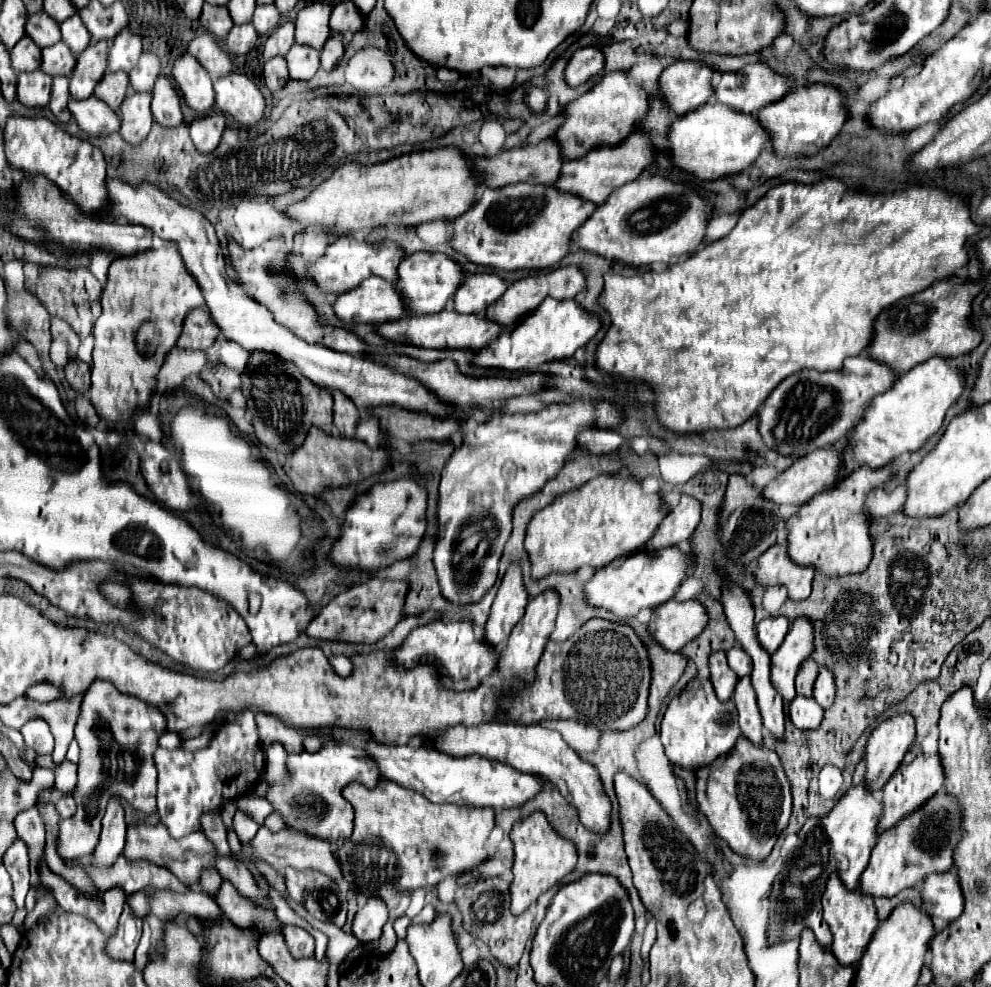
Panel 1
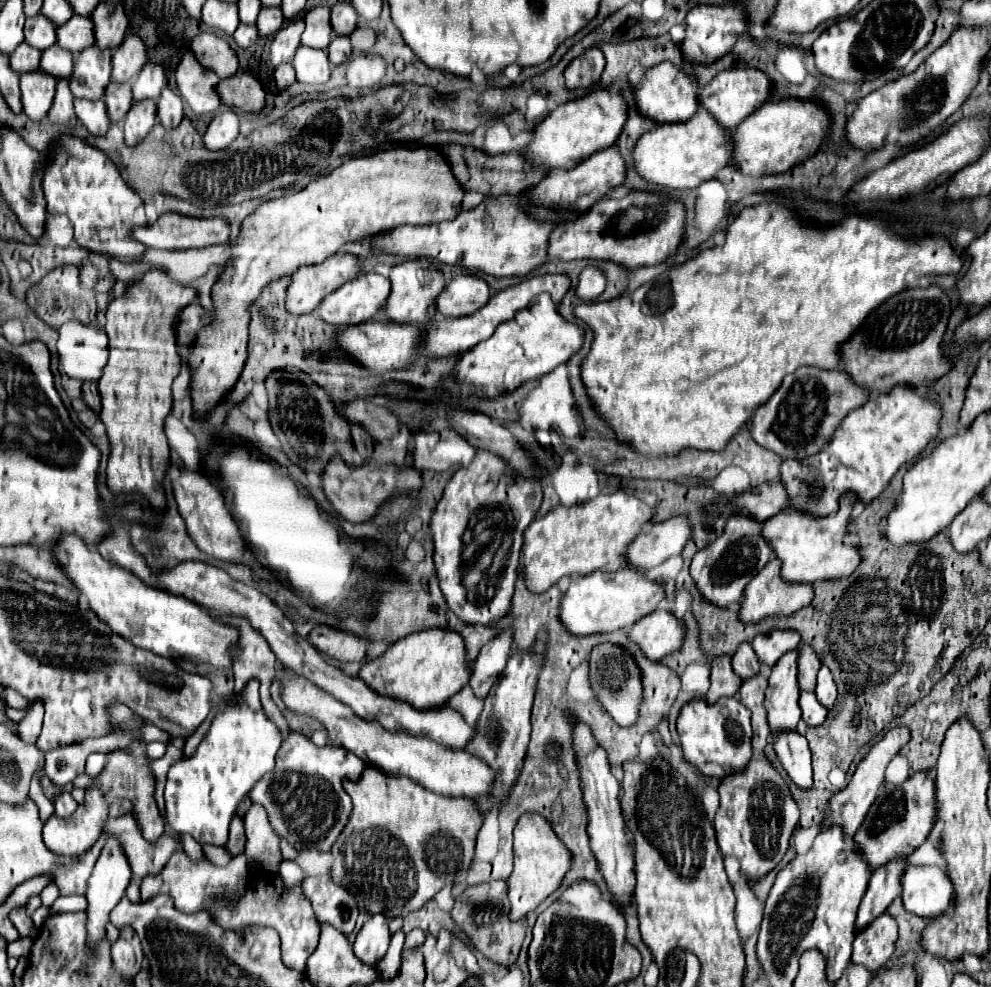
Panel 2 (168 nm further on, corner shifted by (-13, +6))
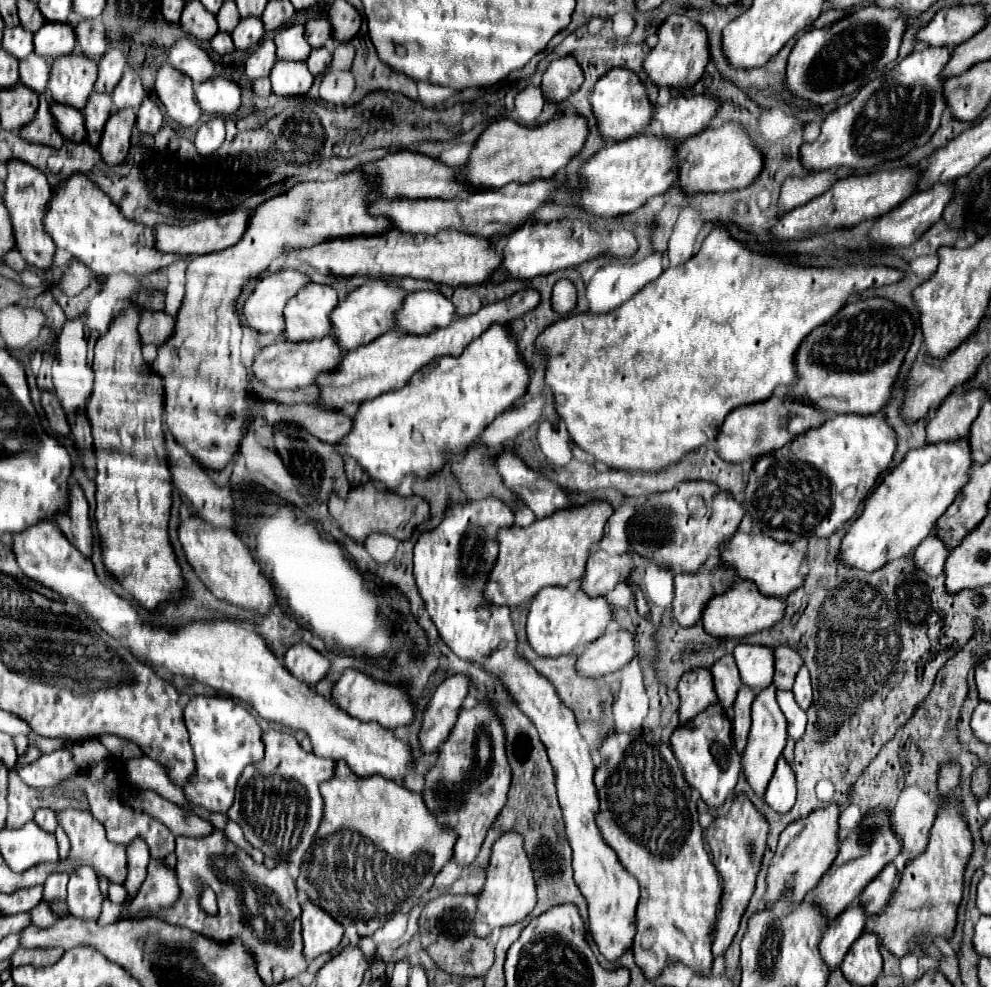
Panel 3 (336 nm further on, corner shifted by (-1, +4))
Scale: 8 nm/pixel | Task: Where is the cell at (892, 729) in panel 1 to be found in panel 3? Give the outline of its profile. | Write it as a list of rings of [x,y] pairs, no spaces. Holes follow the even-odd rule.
[[[832,803],[828,807],[814,809],[810,815],[790,823],[782,831],[776,855],[768,869],[768,881],[766,881],[768,891],[764,895],[764,903],[760,905],[760,909],[774,903],[780,897],[780,891],[784,887],[794,889],[794,901],[804,899],[804,895],[816,887],[820,877],[828,871],[828,867],[834,863],[834,859],[838,855],[838,845],[840,845],[840,837],[836,835],[836,831],[840,829],[838,819],[840,819],[838,803]]]

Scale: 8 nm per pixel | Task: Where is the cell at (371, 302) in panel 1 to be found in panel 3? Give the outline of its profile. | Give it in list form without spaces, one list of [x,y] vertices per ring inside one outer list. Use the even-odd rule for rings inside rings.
[[[310,283],[296,297],[292,297],[284,309],[286,335],[290,341],[322,339],[332,333],[332,311],[338,305],[338,293],[334,287]]]

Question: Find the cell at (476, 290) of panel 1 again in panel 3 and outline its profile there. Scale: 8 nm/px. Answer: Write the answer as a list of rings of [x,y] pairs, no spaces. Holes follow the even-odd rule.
[[[414,291],[406,295],[396,313],[396,325],[404,333],[428,335],[428,331],[436,331],[436,327],[448,327],[454,317],[454,303],[440,291]]]

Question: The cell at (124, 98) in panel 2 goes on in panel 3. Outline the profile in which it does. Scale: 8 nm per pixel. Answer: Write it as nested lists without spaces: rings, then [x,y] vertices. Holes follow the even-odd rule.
[[[94,91],[82,109],[84,113],[84,127],[86,127],[86,137],[92,147],[98,147],[100,135],[104,131],[104,123],[108,121],[112,113],[112,97]]]

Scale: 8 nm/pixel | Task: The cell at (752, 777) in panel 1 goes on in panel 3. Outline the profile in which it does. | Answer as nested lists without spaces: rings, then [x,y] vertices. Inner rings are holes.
[[[738,793],[724,817],[714,817],[710,827],[706,829],[706,843],[710,847],[712,863],[718,869],[718,873],[724,879],[724,895],[720,901],[720,917],[716,921],[716,933],[712,941],[712,953],[714,957],[722,955],[728,945],[734,939],[734,933],[738,931],[738,923],[742,913],[748,907],[748,901],[756,887],[756,877],[760,871],[760,863],[766,851],[766,839],[768,839],[770,825],[760,813],[760,809],[748,799],[746,793]]]

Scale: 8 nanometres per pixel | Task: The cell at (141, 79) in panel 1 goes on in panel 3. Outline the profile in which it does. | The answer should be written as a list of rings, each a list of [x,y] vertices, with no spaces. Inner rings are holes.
[[[126,69],[120,83],[116,85],[116,91],[112,93],[112,101],[114,101],[114,109],[124,109],[124,107],[132,107],[138,109],[142,99],[146,97],[146,89],[142,85],[140,75],[134,69]]]

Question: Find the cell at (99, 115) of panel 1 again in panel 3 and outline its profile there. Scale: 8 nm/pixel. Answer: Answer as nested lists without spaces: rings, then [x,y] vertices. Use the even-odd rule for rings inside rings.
[[[50,103],[50,113],[56,119],[62,135],[74,143],[82,143],[86,139],[84,131],[84,115],[74,107],[64,107],[62,103]]]

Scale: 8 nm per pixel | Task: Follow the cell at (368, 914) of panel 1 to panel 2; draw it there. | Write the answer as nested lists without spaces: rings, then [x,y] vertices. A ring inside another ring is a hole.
[[[372,915],[366,919],[362,929],[356,935],[354,941],[354,955],[366,963],[366,965],[376,965],[388,949],[390,943],[390,933],[388,933],[388,919],[384,915]]]

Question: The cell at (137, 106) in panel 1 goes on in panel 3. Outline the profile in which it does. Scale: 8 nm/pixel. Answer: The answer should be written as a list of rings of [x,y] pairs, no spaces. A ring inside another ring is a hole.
[[[120,109],[114,111],[104,127],[100,139],[100,153],[106,163],[116,165],[122,163],[130,151],[130,137],[136,125],[136,111],[134,109]]]

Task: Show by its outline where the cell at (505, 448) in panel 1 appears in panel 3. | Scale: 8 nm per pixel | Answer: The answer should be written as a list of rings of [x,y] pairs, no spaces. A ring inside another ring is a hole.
[[[490,495],[486,499],[480,499],[480,501],[450,503],[446,507],[442,523],[432,531],[420,533],[420,537],[416,541],[416,547],[414,547],[414,577],[416,577],[418,591],[420,591],[420,595],[426,603],[426,611],[428,611],[430,619],[434,621],[434,625],[438,627],[438,633],[444,639],[444,643],[458,657],[468,659],[468,661],[478,661],[488,671],[500,675],[502,681],[506,683],[510,695],[520,705],[520,709],[536,725],[536,729],[540,733],[540,739],[542,739],[542,743],[548,751],[548,759],[554,767],[558,801],[560,801],[562,815],[564,815],[564,825],[566,825],[566,837],[568,837],[570,847],[574,851],[574,859],[572,859],[574,881],[578,883],[580,891],[584,893],[584,897],[588,901],[588,915],[590,915],[588,923],[590,923],[592,939],[596,941],[596,945],[600,947],[602,955],[608,961],[616,961],[632,945],[632,939],[634,939],[634,911],[636,911],[640,891],[638,891],[636,879],[632,875],[628,875],[628,871],[620,865],[616,851],[612,847],[608,847],[608,843],[604,843],[604,837],[602,837],[600,829],[596,827],[596,815],[600,813],[596,785],[594,785],[596,765],[590,757],[590,749],[588,749],[584,737],[578,731],[574,713],[558,699],[556,689],[552,687],[552,683],[546,677],[542,677],[530,663],[526,663],[518,655],[518,651],[516,651],[518,641],[516,641],[516,631],[514,631],[514,625],[512,625],[512,619],[510,619],[510,609],[508,607],[488,607],[488,603],[484,603],[484,587],[488,585],[488,571],[492,571],[492,567],[496,563],[496,555],[498,555],[498,539],[496,539],[498,531],[502,527],[514,525],[514,517],[516,517],[516,513],[508,507],[508,503],[502,503],[494,495]]]

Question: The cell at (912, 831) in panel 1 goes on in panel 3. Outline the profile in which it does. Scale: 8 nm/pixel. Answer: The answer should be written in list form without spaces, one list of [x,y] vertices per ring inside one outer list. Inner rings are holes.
[[[854,903],[846,907],[836,919],[830,921],[828,929],[824,931],[822,943],[820,943],[820,953],[822,959],[830,969],[842,963],[844,955],[848,953],[850,945],[862,935],[864,931],[864,921],[868,919],[864,907],[860,903]]]

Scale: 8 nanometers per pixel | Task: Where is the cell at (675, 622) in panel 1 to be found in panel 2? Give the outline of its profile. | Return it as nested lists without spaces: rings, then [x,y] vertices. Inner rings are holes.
[[[656,611],[632,625],[628,639],[640,647],[646,659],[658,661],[678,651],[684,641],[684,625],[670,611]]]

